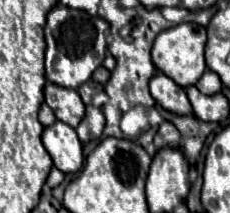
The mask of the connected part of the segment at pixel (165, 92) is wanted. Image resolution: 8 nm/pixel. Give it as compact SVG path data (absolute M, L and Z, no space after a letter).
M155 72L155 76L151 78L151 96L155 98L155 102L173 112L173 114L193 114L191 106L189 106L189 98L185 94L185 88L177 86L171 78L167 78L161 72Z

